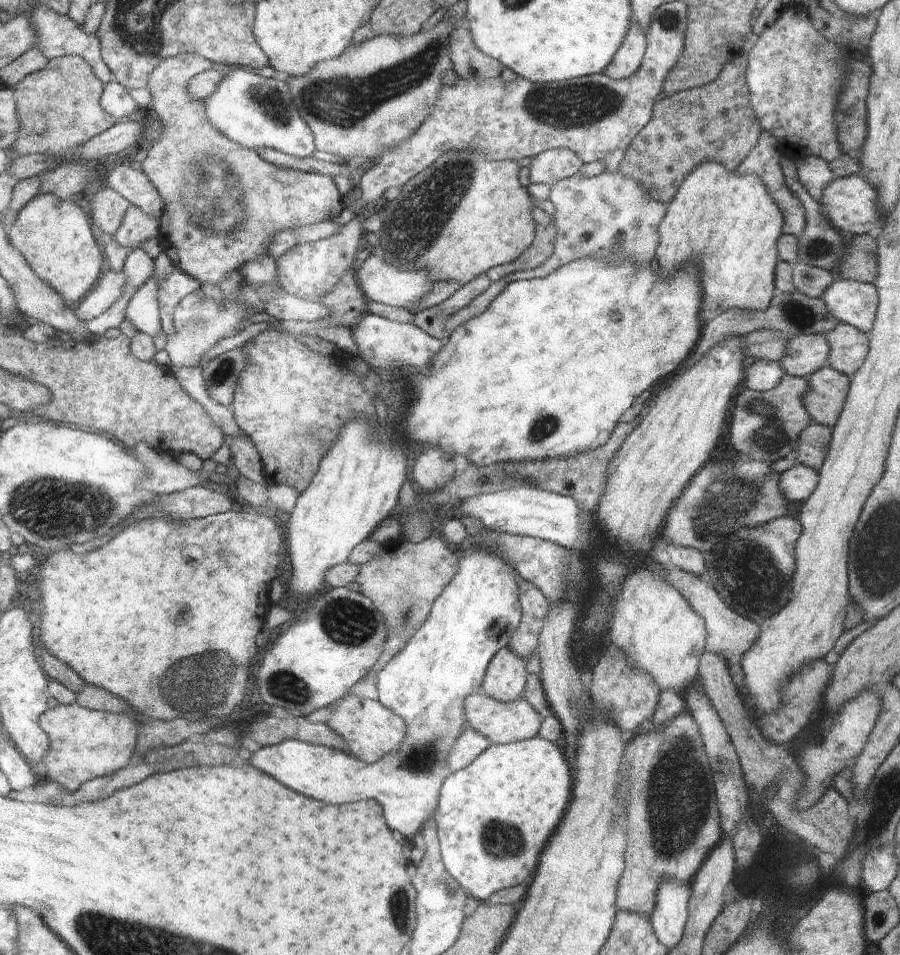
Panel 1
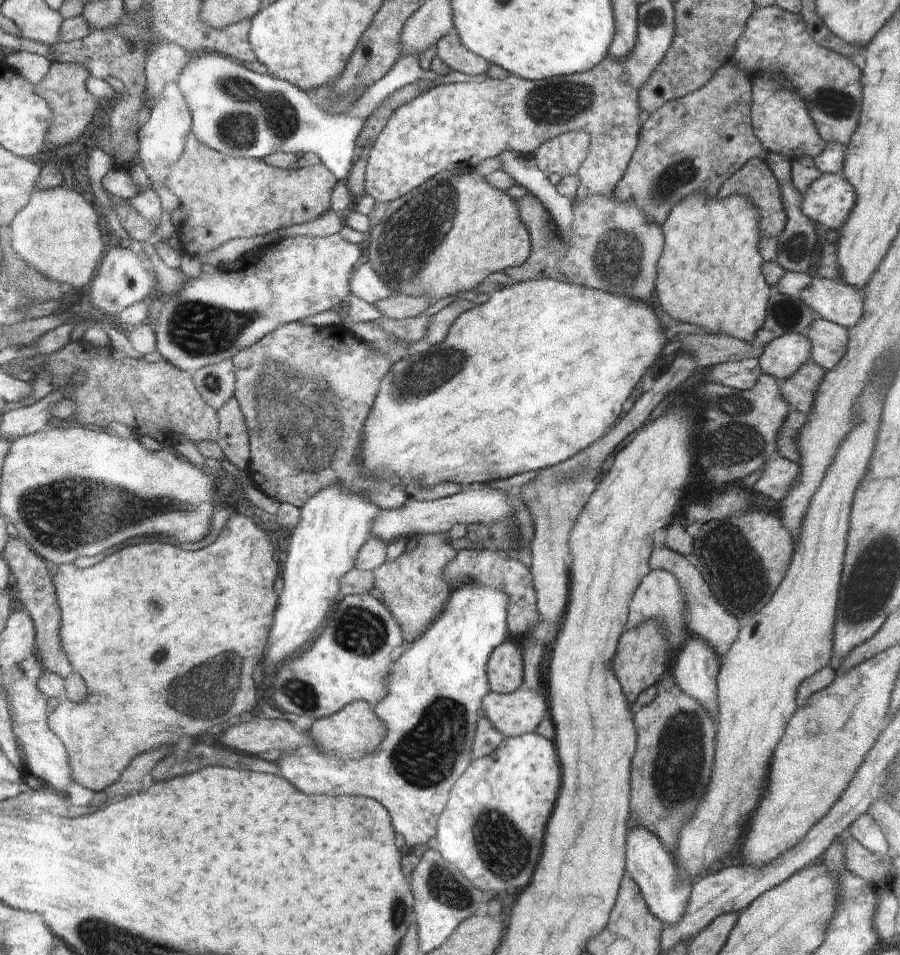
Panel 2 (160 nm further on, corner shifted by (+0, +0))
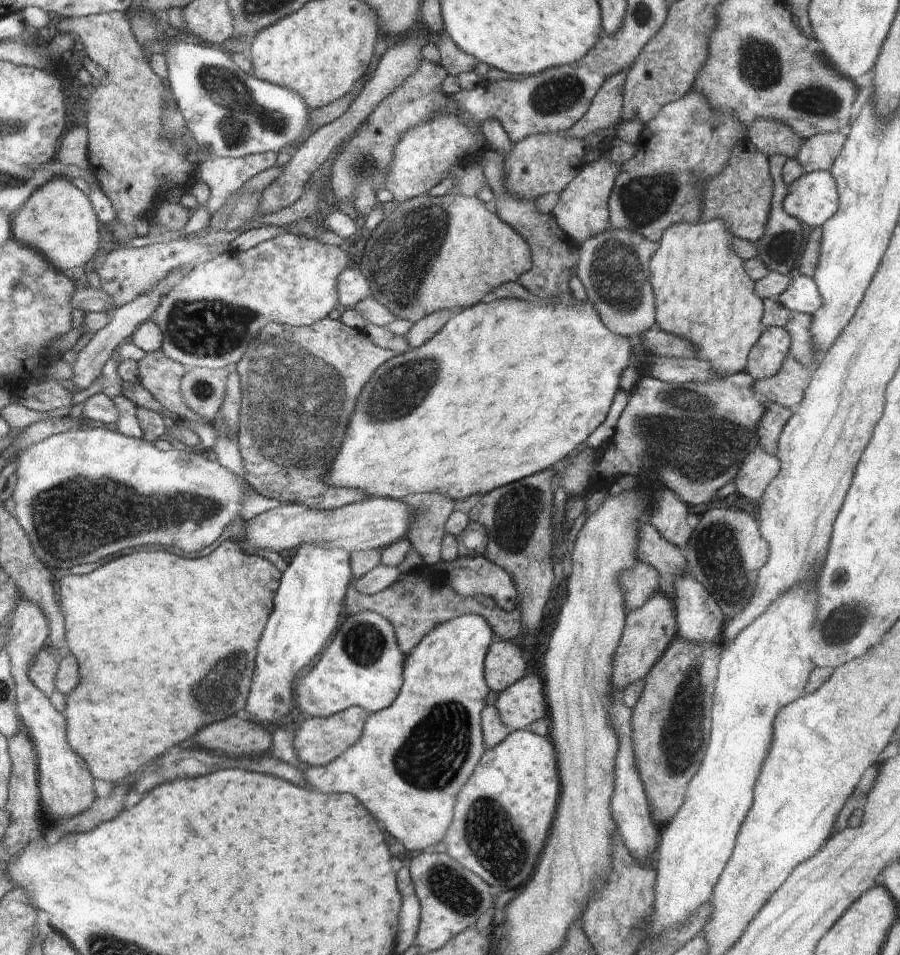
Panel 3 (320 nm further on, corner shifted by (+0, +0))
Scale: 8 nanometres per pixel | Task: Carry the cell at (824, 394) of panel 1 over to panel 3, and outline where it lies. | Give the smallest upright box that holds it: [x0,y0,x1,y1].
[754,356,810,408]

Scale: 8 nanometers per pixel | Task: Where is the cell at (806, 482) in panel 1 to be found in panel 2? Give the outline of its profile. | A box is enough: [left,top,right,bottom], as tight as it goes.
[752,455,800,501]

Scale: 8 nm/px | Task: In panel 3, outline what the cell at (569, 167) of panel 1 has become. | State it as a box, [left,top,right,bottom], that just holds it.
[567,71,627,139]

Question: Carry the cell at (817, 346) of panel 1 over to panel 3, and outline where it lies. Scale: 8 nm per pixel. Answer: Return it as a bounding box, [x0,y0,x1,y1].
[744,327,792,381]

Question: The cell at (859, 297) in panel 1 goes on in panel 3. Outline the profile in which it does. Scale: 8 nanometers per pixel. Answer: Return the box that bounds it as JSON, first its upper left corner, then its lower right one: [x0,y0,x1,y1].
[776,274,822,315]

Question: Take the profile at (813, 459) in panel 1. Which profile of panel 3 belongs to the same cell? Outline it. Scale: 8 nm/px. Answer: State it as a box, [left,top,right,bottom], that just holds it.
[756,399,794,455]

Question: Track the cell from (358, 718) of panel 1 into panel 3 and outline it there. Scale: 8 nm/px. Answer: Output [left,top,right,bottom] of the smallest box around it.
[293,706,370,767]

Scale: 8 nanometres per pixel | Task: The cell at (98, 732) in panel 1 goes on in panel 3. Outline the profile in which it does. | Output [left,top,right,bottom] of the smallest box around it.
[61,540,281,784]

